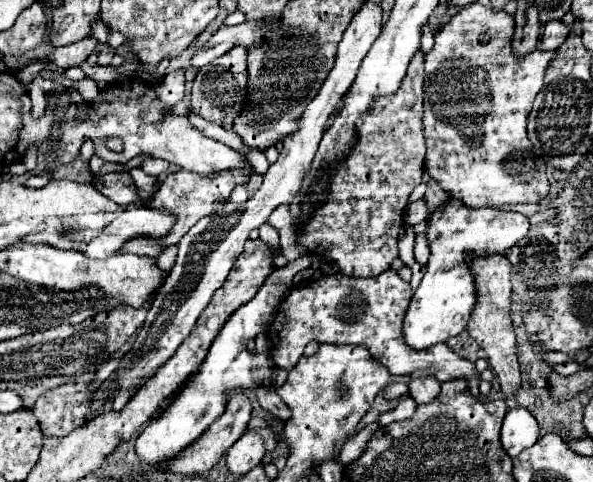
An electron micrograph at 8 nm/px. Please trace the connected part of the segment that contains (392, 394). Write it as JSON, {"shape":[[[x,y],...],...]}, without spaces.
{"shape":[[[394,382],[388,386],[388,390],[382,392],[388,400],[394,400],[394,398],[400,398],[400,396],[406,396],[408,394],[408,386],[406,384],[400,384],[400,382]]]}

